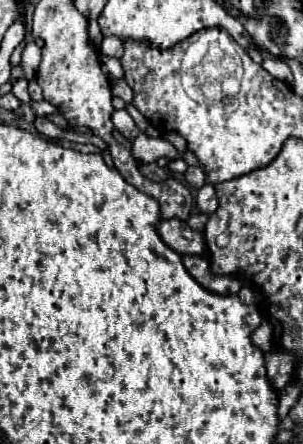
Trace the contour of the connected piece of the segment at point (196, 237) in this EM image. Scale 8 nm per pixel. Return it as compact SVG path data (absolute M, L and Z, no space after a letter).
M171 218L171 220L161 220L159 222L159 228L157 228L161 240L173 248L175 252L179 254L201 254L205 250L205 238L201 232L189 228L187 222L181 222L177 218Z

